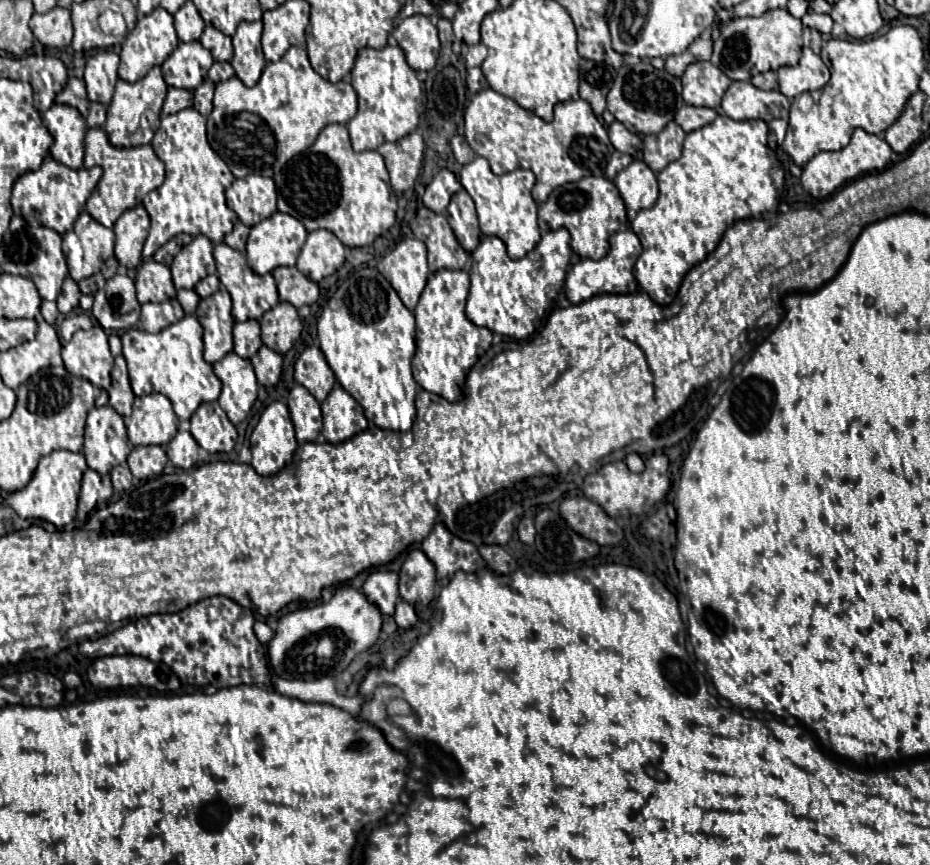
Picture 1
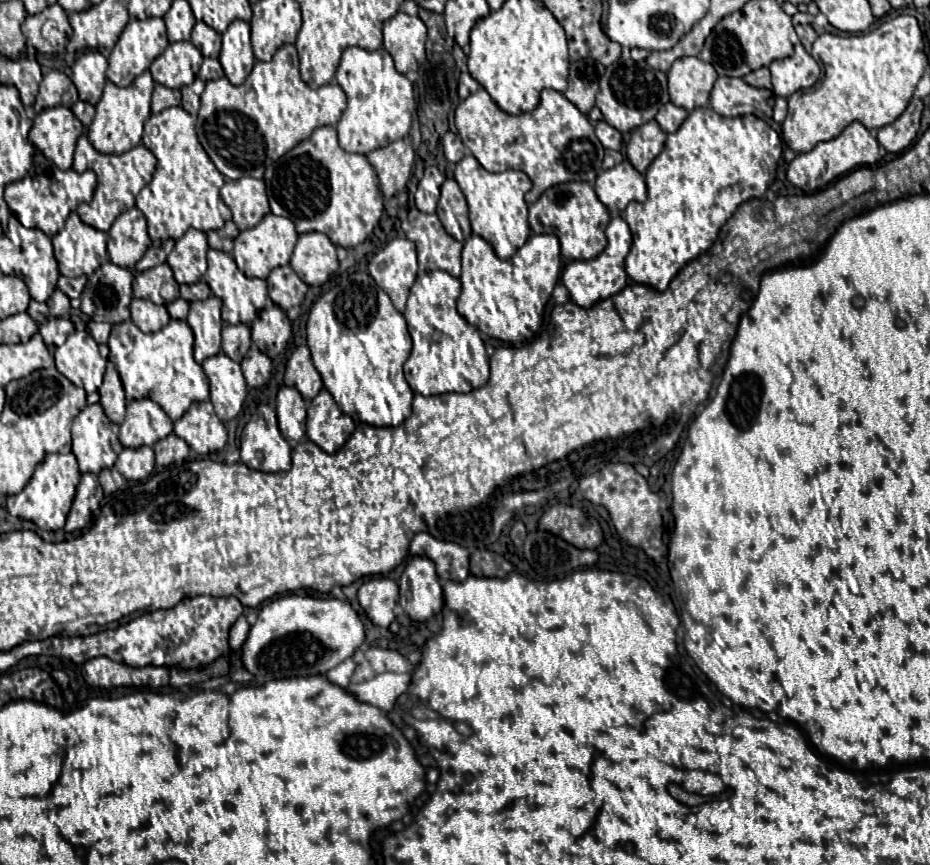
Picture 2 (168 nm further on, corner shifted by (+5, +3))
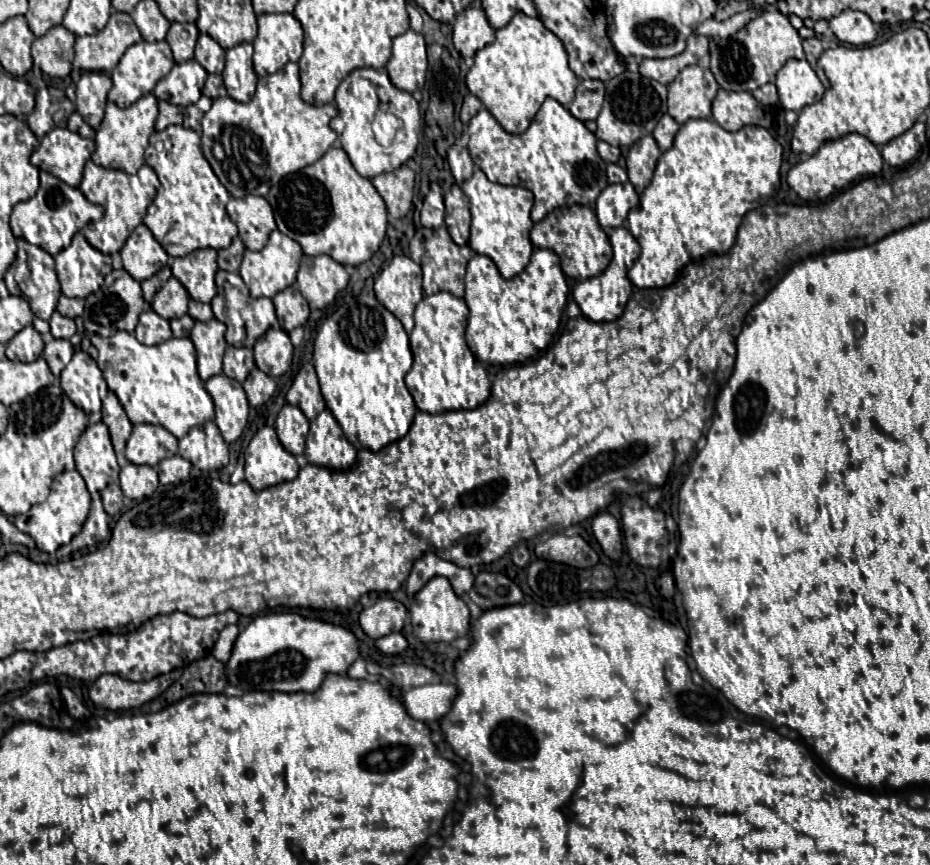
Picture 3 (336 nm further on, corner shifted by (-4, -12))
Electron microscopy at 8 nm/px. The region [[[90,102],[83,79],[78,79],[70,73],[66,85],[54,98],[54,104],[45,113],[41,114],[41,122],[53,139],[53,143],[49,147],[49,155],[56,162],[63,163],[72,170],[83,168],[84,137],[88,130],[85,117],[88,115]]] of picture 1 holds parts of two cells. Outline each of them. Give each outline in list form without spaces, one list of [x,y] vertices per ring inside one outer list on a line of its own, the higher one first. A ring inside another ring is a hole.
[[[71,73],[62,91],[54,98],[54,103],[70,105],[70,107],[80,111],[84,118],[88,115],[90,102],[83,79],[78,79],[74,75],[71,75]]]
[[[54,103],[41,114],[41,122],[53,139],[49,155],[72,170],[83,168],[88,124],[80,111],[70,105]]]

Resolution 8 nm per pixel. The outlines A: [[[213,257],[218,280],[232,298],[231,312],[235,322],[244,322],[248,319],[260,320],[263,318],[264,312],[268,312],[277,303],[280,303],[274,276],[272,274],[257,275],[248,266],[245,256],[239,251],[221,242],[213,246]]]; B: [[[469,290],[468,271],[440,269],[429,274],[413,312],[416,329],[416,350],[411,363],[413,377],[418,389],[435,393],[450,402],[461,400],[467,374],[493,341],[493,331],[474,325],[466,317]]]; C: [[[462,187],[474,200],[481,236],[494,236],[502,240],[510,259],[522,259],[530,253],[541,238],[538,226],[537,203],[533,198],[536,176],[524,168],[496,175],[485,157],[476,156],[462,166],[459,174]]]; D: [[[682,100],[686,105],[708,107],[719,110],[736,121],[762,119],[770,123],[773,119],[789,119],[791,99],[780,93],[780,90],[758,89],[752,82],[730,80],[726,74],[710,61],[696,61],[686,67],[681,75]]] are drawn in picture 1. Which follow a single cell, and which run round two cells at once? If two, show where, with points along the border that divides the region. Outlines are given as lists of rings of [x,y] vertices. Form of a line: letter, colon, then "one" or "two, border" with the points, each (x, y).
A: one
B: one
C: one
D: two, border (732, 80), (721, 97), (719, 110)

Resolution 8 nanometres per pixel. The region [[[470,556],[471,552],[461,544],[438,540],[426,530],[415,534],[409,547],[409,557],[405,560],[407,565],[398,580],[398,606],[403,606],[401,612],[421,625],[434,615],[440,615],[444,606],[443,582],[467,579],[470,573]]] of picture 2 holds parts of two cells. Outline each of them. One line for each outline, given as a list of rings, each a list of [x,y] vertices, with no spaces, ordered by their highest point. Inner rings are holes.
[[[426,530],[414,535],[409,547],[410,555],[426,556],[432,560],[440,582],[462,581],[470,573],[471,552],[468,548],[455,542],[438,540]]]
[[[410,555],[405,561],[407,565],[398,580],[398,606],[399,608],[403,606],[401,612],[406,613],[417,624],[423,625],[434,615],[440,615],[442,611],[444,606],[443,582],[438,580],[435,564],[432,563],[432,560],[428,560],[426,556]]]

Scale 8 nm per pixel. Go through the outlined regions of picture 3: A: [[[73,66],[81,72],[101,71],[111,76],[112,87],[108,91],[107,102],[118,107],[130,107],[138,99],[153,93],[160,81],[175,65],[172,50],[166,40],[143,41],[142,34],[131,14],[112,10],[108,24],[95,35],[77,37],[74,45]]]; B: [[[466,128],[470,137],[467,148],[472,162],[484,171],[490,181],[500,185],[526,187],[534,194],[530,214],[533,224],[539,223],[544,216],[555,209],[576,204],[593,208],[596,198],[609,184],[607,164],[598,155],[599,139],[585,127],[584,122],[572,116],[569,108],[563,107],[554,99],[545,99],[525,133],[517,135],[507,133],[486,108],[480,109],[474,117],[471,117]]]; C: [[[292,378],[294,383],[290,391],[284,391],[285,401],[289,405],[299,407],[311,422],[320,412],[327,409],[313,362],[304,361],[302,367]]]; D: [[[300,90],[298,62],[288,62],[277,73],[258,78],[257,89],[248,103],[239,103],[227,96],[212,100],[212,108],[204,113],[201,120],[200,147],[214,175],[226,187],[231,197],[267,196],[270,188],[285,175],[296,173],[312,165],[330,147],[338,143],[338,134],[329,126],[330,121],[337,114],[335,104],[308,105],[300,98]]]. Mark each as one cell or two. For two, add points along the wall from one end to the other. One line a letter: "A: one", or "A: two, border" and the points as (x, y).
A: two, border (142, 41), (135, 42), (121, 55), (110, 71), (110, 74)
B: one
C: one
D: one

